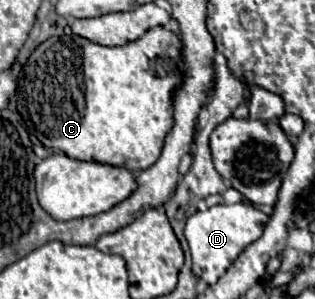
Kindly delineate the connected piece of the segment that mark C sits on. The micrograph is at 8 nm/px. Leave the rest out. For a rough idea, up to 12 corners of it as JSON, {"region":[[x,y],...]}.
{"region":[[164,27],[48,37],[16,103],[44,147],[148,169],[184,71]]}

